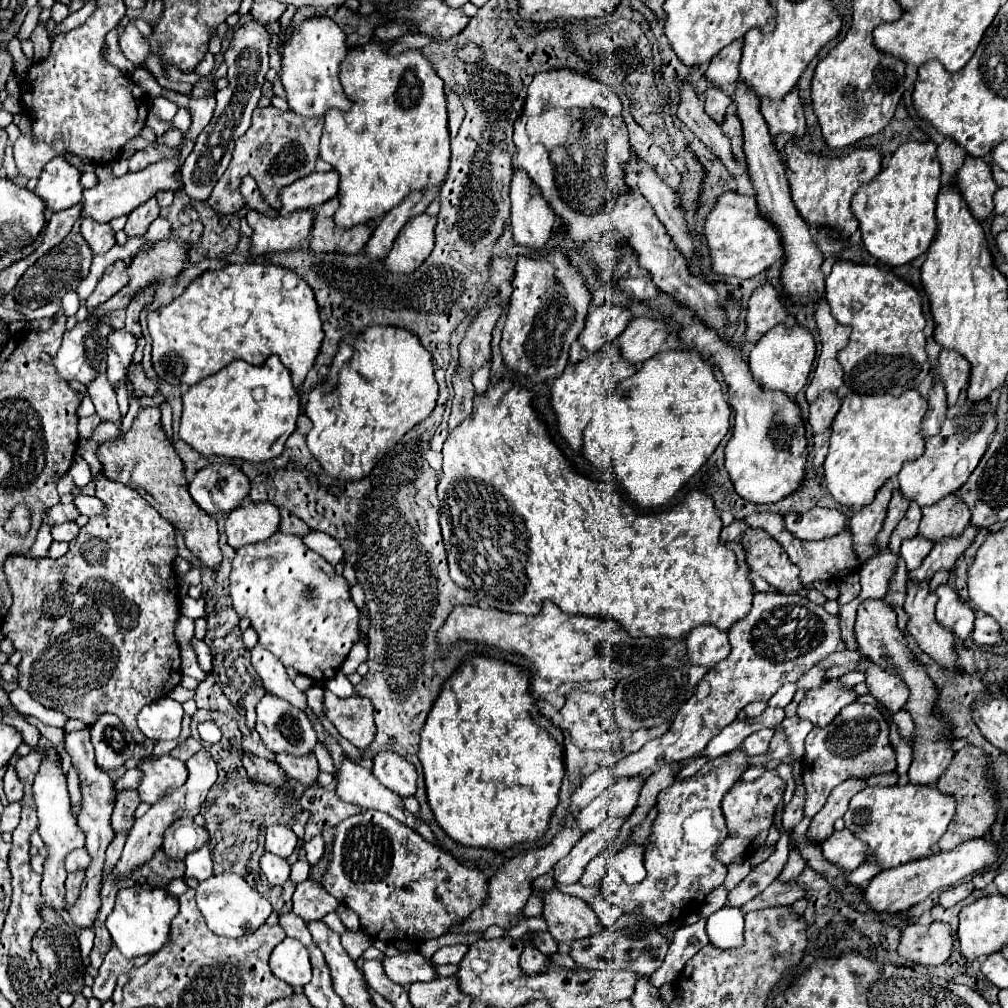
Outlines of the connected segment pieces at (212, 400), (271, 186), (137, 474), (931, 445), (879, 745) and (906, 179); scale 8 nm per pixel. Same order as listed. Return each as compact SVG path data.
M269 357L265 365L255 367L245 361L233 361L217 375L205 377L199 383L191 385L189 391L183 393L183 413L179 437L191 445L203 457L229 457L229 459L245 459L251 463L269 461L283 451L283 443L295 431L295 423L301 411L299 391L291 385L291 375L279 357Z
M257 107L253 111L253 123L251 123L249 131L235 145L231 163L229 163L227 171L223 173L223 177L217 181L207 203L217 213L241 211L247 203L239 191L239 185L245 175L251 175L257 181L257 187L259 187L263 199L267 201L267 205L279 211L281 209L279 191L283 187L295 183L295 179L303 179L315 171L315 163L319 157L321 129L323 129L323 117L303 119L301 115L295 115L291 111L279 111L275 107L265 107L265 109Z
M143 407L131 423L131 429L119 435L115 441L107 441L95 449L97 459L101 461L101 473L117 483L129 485L141 493L163 519L167 519L179 533L185 537L185 545L193 555L201 559L203 565L217 569L221 563L219 549L219 531L217 521L207 515L189 495L189 483L185 479L185 467L181 457L175 453L171 441L167 441L161 429L161 411L159 407Z
M961 397L955 403L955 407L949 407L939 435L933 435L933 439L925 441L925 453L919 459L913 459L911 463L903 465L899 473L901 493L907 499L917 501L921 507L925 507L957 491L969 479L971 471L975 471L975 467L987 451L993 433L997 431L995 413L997 403L991 403L989 399L971 403L967 397Z
M851 703L827 727L813 727L805 737L803 783L807 789L805 815L813 817L827 801L829 793L849 777L889 773L897 767L895 751L889 745L889 725L873 705Z
M933 141L903 143L889 165L851 199L853 215L859 221L865 249L883 265L897 267L927 253L937 235L935 199L941 189L941 167Z

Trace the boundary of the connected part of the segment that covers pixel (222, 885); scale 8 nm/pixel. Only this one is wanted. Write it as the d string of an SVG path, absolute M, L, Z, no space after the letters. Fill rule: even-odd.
M219 873L201 881L197 887L197 907L203 913L207 927L221 937L245 937L257 931L273 911L271 903L235 873Z

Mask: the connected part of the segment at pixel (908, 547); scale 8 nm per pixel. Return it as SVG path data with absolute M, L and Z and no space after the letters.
M923 535L905 539L901 545L901 557L907 563L907 571L917 569L921 565L921 561L929 555L931 547L933 547L933 543L929 539L923 539Z

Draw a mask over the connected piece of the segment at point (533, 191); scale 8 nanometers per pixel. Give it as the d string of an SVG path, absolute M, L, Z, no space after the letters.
M513 167L509 197L515 243L541 249L551 237L555 213L539 193L539 187L535 187L535 183L529 179L527 171Z

